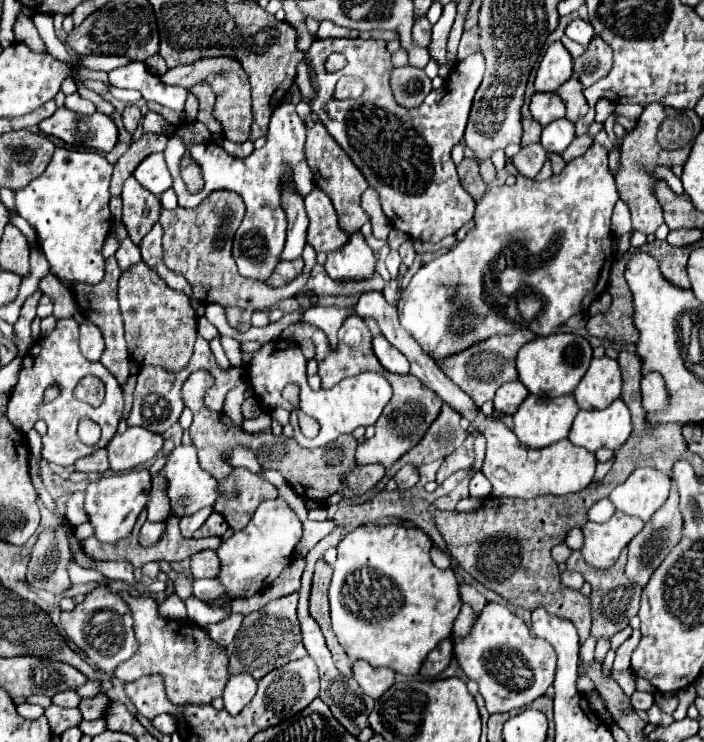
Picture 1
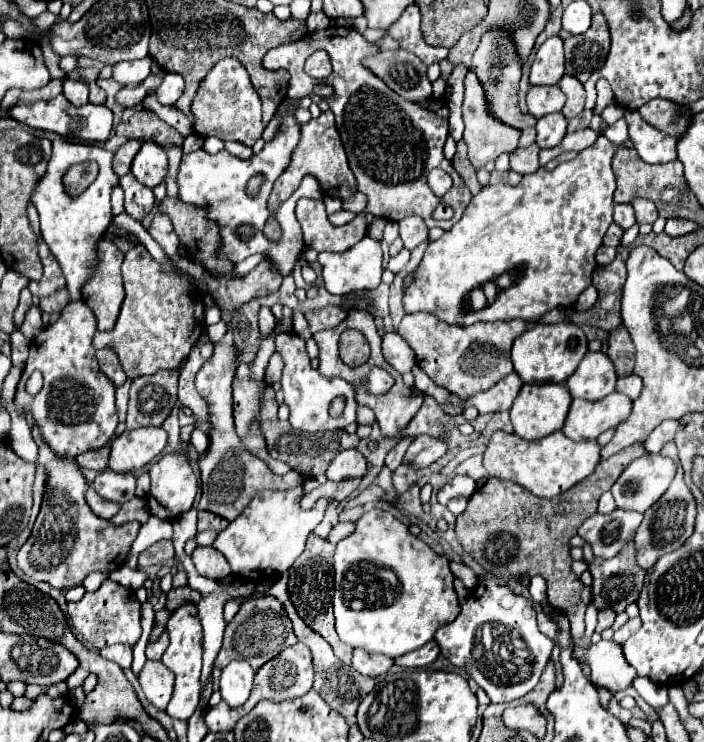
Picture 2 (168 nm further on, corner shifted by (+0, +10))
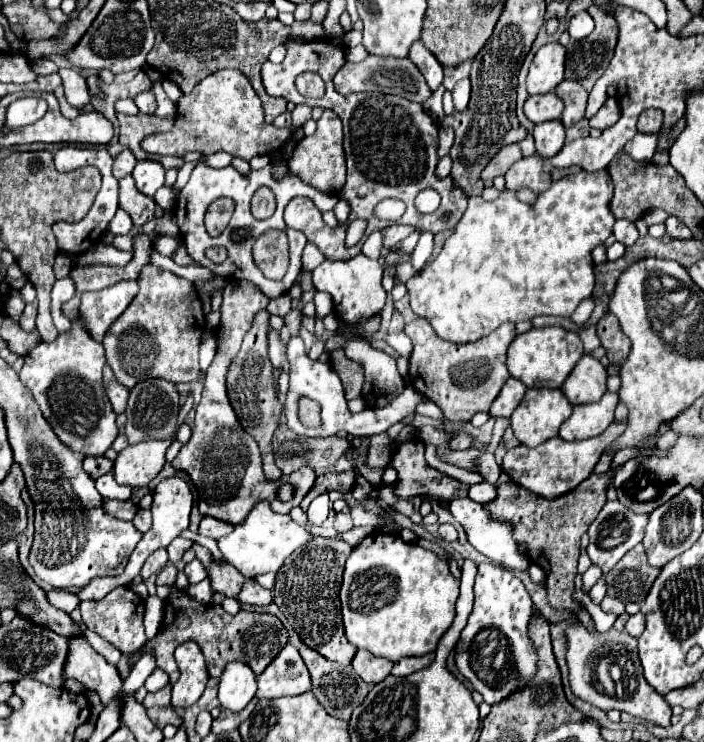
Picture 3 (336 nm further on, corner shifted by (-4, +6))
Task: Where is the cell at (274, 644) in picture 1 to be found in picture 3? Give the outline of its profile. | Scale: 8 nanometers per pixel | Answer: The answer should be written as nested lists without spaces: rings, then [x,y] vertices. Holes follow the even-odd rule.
[[[173,563],[165,565],[165,569],[161,569],[157,573],[157,585],[169,585],[171,587],[171,593],[169,593],[167,603],[165,603],[163,629],[139,653],[129,657],[129,667],[133,667],[143,653],[153,653],[157,667],[163,669],[169,675],[170,684],[173,685],[180,676],[180,671],[174,659],[175,647],[179,645],[179,641],[191,641],[193,639],[193,641],[197,641],[197,645],[201,647],[201,651],[205,655],[209,677],[219,679],[229,661],[249,663],[253,673],[259,675],[275,659],[275,655],[285,647],[287,631],[275,615],[249,613],[249,611],[239,611],[237,615],[229,615],[221,607],[205,607],[203,609],[201,603],[193,601],[185,591],[177,589],[177,585],[175,585],[177,573],[179,573],[179,569]]]

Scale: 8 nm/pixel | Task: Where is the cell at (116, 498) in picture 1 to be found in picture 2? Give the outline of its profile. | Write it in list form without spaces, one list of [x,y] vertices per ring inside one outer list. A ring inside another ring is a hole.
[[[105,469],[97,473],[91,485],[103,499],[119,507],[123,507],[129,499],[135,497],[135,475],[133,473],[115,473],[111,469]]]

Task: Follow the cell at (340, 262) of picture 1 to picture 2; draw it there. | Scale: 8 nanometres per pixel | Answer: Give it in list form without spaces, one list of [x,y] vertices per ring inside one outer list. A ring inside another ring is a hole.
[[[365,235],[357,245],[343,253],[319,253],[319,263],[323,265],[323,279],[325,279],[325,289],[335,295],[347,295],[351,291],[361,291],[361,289],[375,289],[381,283],[381,261],[383,261],[383,251],[381,243],[377,239],[371,239]]]

